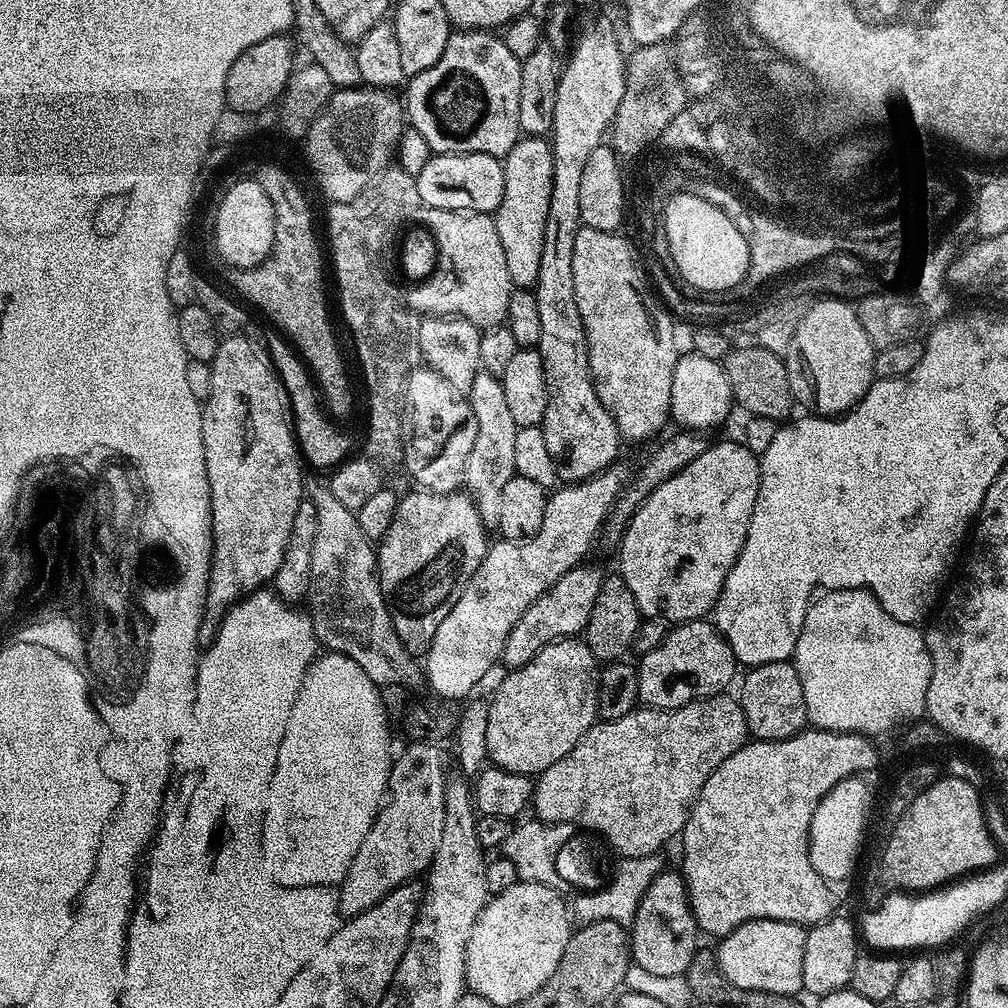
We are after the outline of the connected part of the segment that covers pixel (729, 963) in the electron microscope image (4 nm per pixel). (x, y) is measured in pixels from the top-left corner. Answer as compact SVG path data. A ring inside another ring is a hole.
M751 920L738 926L715 945L722 974L742 990L766 990L770 994L795 997L803 989L802 954L807 931L801 925L781 920Z

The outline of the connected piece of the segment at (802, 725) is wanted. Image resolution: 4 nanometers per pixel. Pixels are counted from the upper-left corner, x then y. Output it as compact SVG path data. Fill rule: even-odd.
M766 662L747 669L748 672L739 681L738 699L749 733L758 740L785 740L797 736L809 727L806 710L806 694L802 694L802 678L798 678L796 665L782 662Z

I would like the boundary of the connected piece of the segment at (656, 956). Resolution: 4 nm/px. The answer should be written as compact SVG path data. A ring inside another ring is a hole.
M665 870L650 882L642 902L638 902L636 917L630 925L630 956L635 964L650 974L662 974L662 978L682 976L698 951L698 929L683 875L679 871Z

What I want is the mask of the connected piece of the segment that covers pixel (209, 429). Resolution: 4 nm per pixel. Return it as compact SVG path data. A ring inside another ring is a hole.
M228 334L223 337L218 346L218 350L212 359L212 377L214 386L210 388L210 398L203 401L202 419L199 421L202 426L202 446L204 447L204 474L206 486L210 490L212 499L212 569L208 575L208 593L206 594L206 606L204 607L204 617L198 630L198 642L201 649L208 650L216 643L216 632L220 629L220 623L224 615L231 608L243 600L249 592L263 589L264 584L273 579L282 566L282 554L288 545L290 538L290 526L294 526L294 514L298 514L298 506L302 497L305 495L304 482L306 473L300 469L302 457L296 442L296 430L292 423L292 410L288 407L288 395L280 382L280 376L276 368L272 365L272 359L268 357L267 347L263 343L255 344L252 340L247 340L244 334Z

